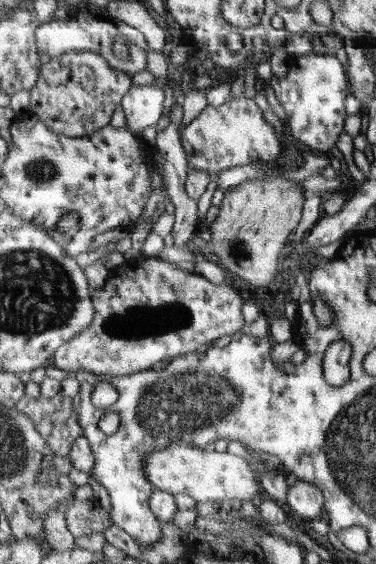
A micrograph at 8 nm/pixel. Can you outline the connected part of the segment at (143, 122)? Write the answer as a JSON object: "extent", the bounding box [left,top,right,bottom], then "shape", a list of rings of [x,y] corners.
{"extent":[122,84,166,136],"shape":[[[156,84],[132,85],[124,94],[122,108],[126,117],[126,128],[137,136],[152,124],[156,124],[164,117],[166,106],[166,92]]]}

